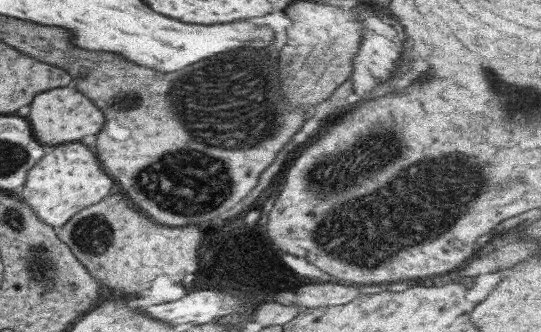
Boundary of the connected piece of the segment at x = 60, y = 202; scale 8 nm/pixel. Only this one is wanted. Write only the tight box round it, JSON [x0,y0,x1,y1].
[16,143,114,229]

